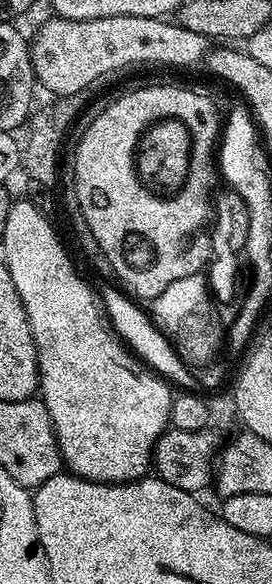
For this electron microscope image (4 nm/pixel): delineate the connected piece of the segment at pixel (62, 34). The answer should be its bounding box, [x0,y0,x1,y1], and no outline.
[29,16,211,96]

